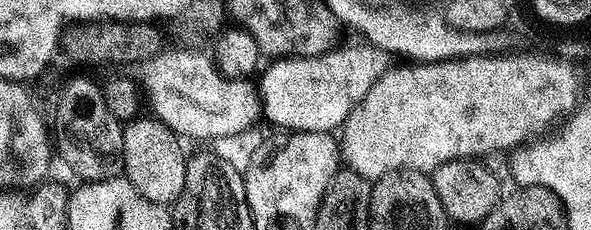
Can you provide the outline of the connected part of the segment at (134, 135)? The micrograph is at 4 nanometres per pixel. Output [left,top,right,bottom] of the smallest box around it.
[122,115,186,206]

